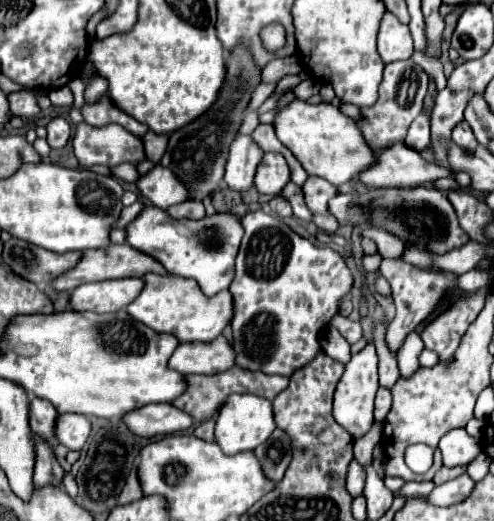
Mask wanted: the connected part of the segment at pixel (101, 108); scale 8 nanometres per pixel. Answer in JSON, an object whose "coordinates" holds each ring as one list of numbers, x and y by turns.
{"coordinates":[[104,93,96,103,84,105,80,113,82,113,82,117,84,117,86,123,96,125,96,127,98,127,98,125,106,125,106,123,118,123,118,125,122,125,126,131,130,131,130,133,134,133,134,135,138,135,138,137,142,137,142,135,148,131,148,127,146,127,144,123,136,121,134,117,130,117,128,113,124,113,122,109,118,109,118,107,112,103,112,99,108,97,108,93]]}

